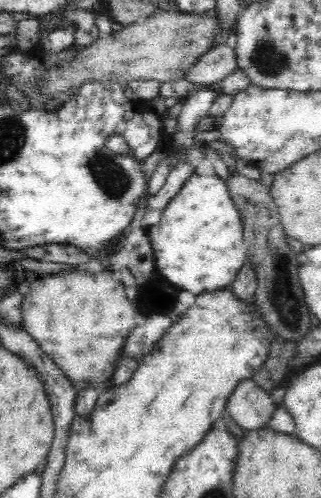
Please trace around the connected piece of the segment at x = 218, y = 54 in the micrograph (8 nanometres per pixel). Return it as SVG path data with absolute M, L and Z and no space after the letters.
M221 44L211 47L193 63L184 78L193 84L212 85L219 83L238 69L235 47Z

